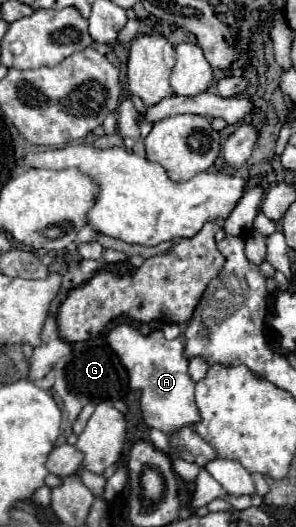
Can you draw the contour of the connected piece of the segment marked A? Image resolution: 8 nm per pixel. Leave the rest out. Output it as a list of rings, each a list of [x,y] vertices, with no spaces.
[[[120,324],[108,332],[108,344],[126,366],[130,388],[142,392],[140,408],[144,422],[150,428],[170,434],[172,430],[180,426],[190,426],[192,422],[196,422],[196,418],[200,418],[194,402],[194,382],[188,378],[188,360],[178,338],[166,340],[160,330],[142,336],[134,326]]]

